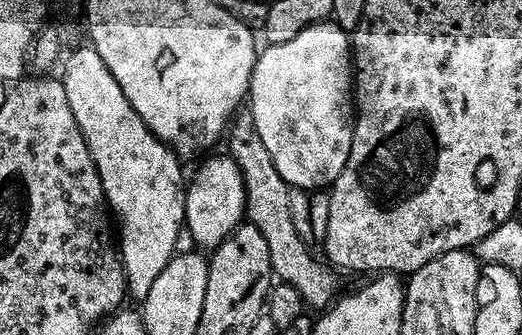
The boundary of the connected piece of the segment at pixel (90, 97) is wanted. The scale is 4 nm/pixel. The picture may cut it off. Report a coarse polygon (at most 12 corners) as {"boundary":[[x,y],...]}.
{"boundary":[[91,47],[63,62],[70,111],[118,222],[129,298],[185,228],[181,158]]}

